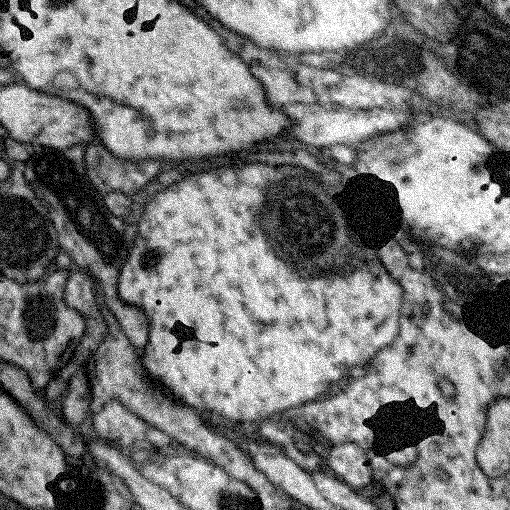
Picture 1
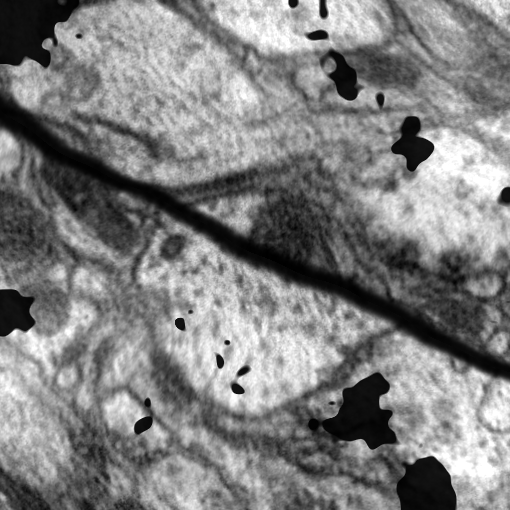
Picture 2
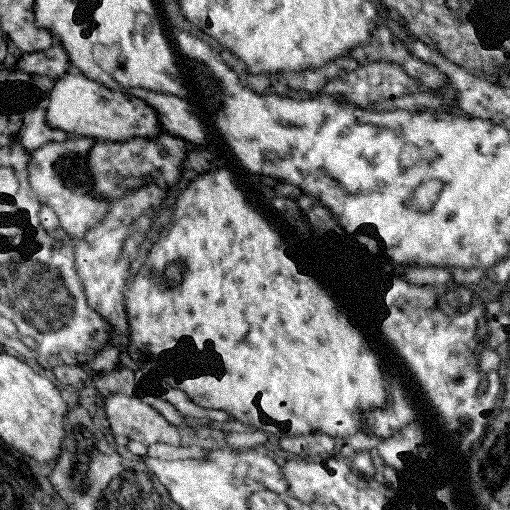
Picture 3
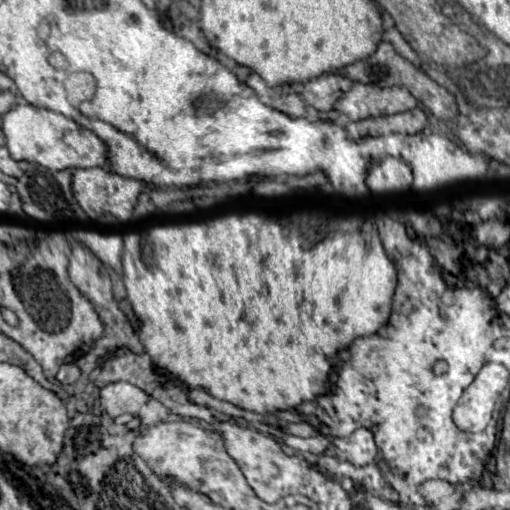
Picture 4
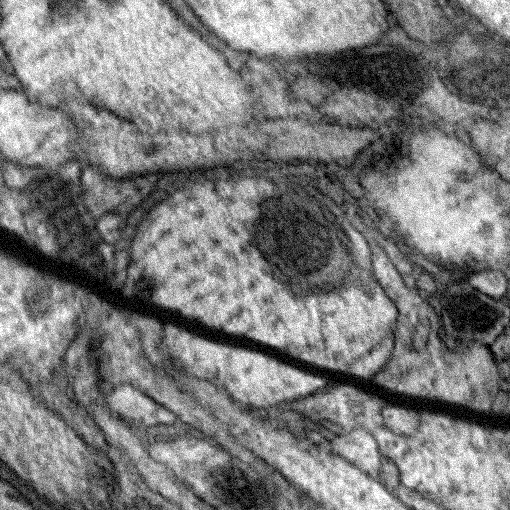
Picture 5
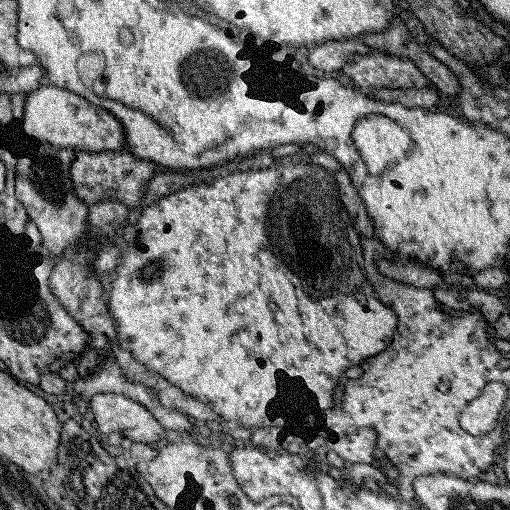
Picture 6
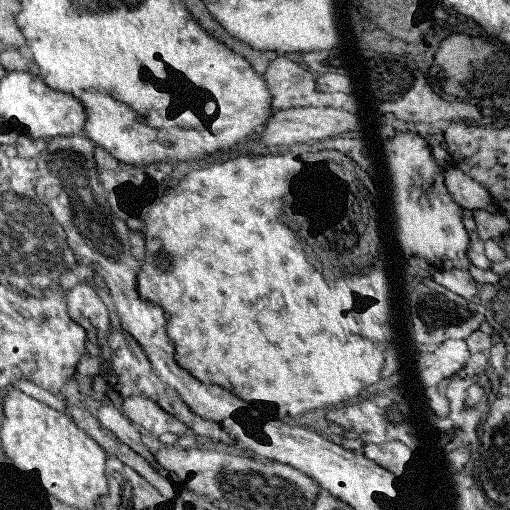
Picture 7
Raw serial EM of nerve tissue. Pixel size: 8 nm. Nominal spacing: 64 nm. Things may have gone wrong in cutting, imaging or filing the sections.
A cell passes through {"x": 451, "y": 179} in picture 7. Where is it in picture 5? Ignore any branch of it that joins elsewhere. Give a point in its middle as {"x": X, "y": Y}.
{"x": 509, "y": 195}

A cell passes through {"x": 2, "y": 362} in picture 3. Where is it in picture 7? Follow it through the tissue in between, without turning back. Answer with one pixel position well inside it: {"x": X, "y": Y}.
{"x": 45, "y": 443}

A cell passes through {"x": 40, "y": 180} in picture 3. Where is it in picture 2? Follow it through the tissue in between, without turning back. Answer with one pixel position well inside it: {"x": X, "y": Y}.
{"x": 98, "y": 232}

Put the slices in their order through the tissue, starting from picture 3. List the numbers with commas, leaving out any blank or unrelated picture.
3, 6, 4, 2, 1, 5, 7

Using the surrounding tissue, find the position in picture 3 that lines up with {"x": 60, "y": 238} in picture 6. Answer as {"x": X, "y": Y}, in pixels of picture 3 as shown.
{"x": 84, "y": 233}

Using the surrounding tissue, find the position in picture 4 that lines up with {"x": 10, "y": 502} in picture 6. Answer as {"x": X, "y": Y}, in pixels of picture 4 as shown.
{"x": 5, "y": 489}

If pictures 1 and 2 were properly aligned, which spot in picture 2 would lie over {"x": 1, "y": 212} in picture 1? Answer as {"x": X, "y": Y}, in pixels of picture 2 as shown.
{"x": 3, "y": 212}

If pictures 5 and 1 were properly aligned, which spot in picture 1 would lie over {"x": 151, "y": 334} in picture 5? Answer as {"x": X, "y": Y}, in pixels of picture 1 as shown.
{"x": 139, "y": 351}

